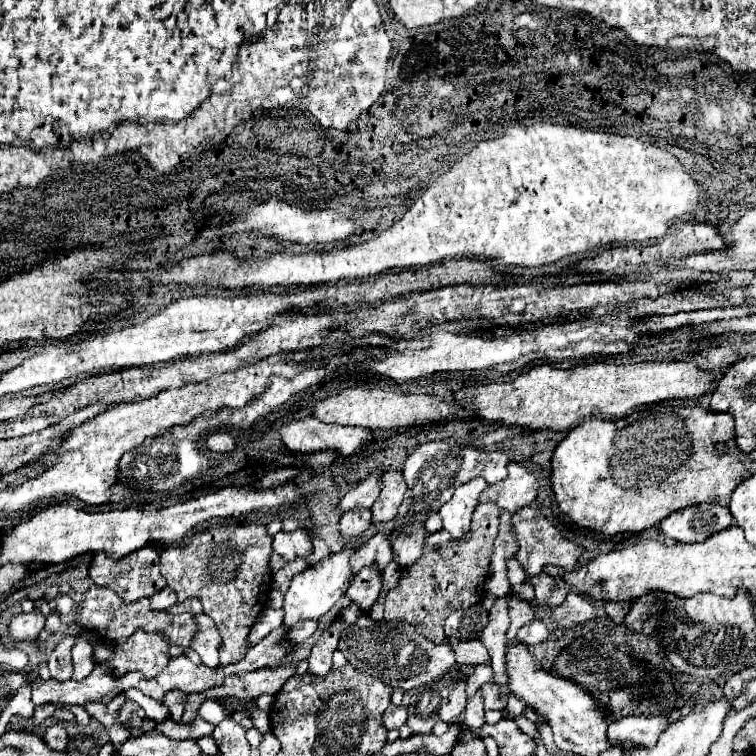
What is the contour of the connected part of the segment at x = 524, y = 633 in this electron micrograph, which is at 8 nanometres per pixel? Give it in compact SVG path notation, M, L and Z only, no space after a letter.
M534 619L534 621L526 623L526 625L518 631L516 641L518 641L518 643L524 643L524 645L536 645L536 643L542 643L546 637L548 637L546 625L544 625L542 621Z

